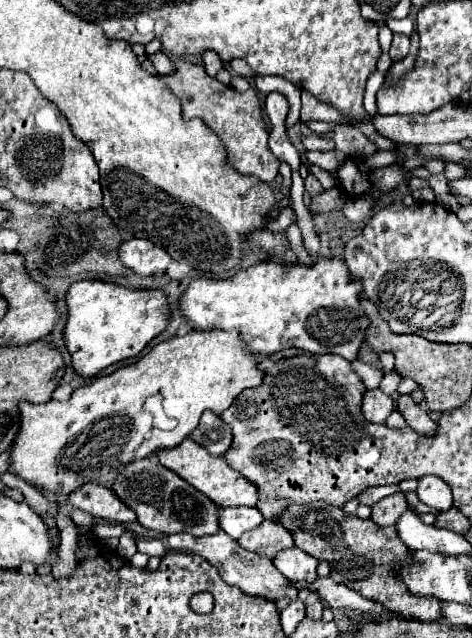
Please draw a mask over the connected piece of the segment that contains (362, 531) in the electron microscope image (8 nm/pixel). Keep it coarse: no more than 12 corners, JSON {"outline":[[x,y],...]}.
{"outline":[[325,502],[279,522],[331,580],[407,620],[443,620],[441,602],[391,574],[407,554],[393,526]]}

